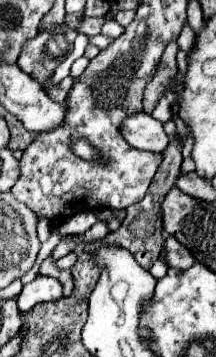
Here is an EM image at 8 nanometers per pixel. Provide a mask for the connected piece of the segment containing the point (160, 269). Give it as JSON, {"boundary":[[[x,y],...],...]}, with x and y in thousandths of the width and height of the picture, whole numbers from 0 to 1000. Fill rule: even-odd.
{"boundary":[[[759,703],[731,714],[731,725],[704,737],[704,748],[685,754],[694,765],[704,765],[704,776],[713,782],[750,782],[759,770],[769,770],[769,759],[778,759],[787,748],[778,748],[778,737],[769,737],[769,725],[759,725]]]}

